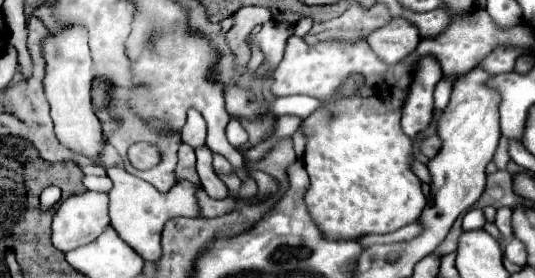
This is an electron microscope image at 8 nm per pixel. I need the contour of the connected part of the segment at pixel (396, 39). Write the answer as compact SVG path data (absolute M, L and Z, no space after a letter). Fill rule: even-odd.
M393 18L387 26L367 36L367 42L373 46L377 56L387 64L397 64L403 60L417 48L419 40L421 36L417 34L417 28L403 18Z

